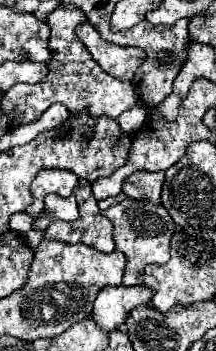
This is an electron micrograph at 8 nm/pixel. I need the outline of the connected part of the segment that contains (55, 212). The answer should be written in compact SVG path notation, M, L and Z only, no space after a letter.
M47 195L45 197L45 207L43 207L43 223L33 225L37 231L45 231L51 221L74 221L79 218L78 205L74 195L71 197L61 197L59 195Z

